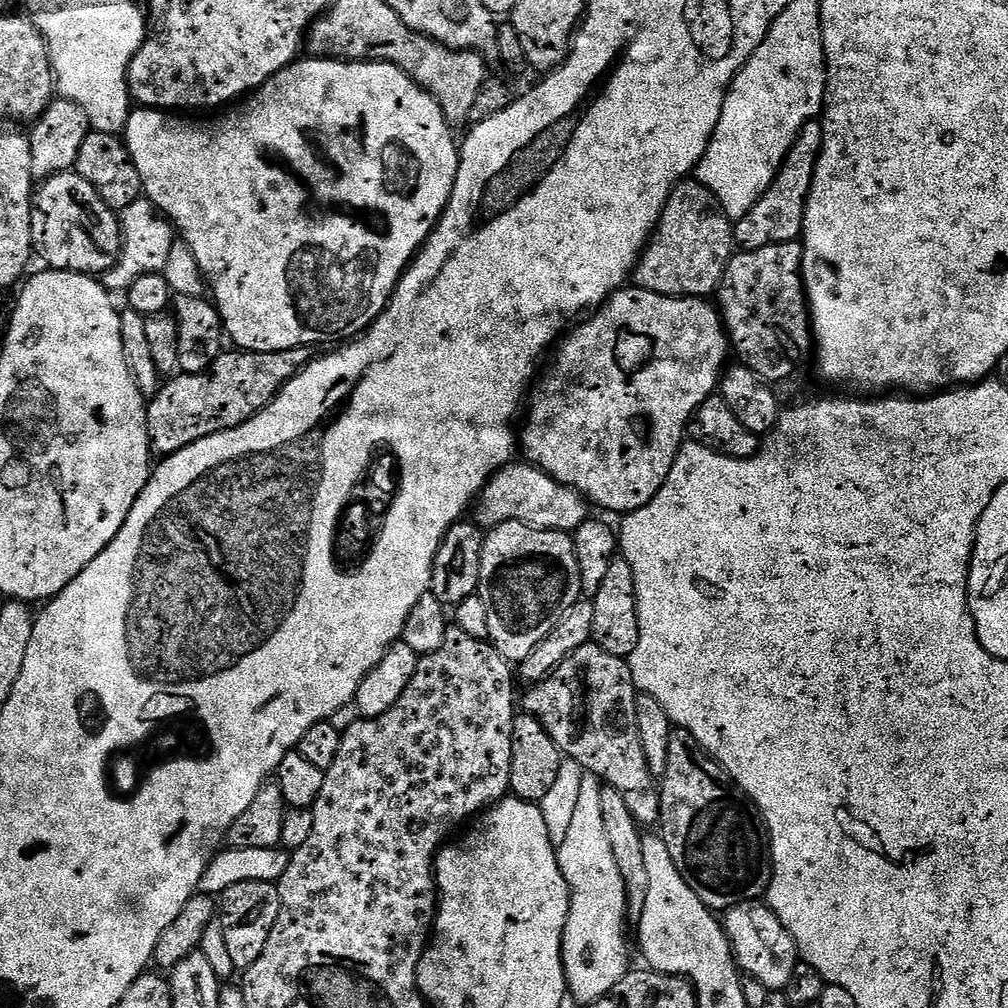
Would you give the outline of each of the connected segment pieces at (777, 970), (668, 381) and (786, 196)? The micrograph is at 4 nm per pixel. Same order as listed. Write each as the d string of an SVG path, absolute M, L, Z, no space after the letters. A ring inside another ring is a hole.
M751 900L745 904L735 904L723 913L722 927L728 934L732 953L736 955L736 963L745 977L766 985L770 990L787 989L798 971L796 943L767 903Z
M625 286L606 301L602 310L593 311L587 319L577 323L559 341L552 365L545 372L543 369L538 379L531 385L530 399L526 404L528 417L524 420L524 429L521 427L518 432L518 444L522 449L522 456L524 452L523 459L550 474L559 484L567 484L569 488L576 489L595 507L597 504L608 512L627 514L646 506L646 502L650 502L650 498L654 498L654 494L658 494L658 490L666 482L676 461L676 455L680 452L680 445L685 443L688 424L692 420L692 415L696 413L696 408L702 402L709 400L717 391L721 375L730 360L730 345L719 311L713 305L711 308L708 303L709 301L704 298L660 296L657 292L645 288Z
M819 119L808 121L802 126L794 146L786 154L774 182L758 198L758 202L741 220L734 224L734 244L737 249L749 252L762 250L762 246L774 246L782 242L800 240L804 230L804 215L808 205L810 186L814 178L814 170L818 166L818 158L822 150L824 125Z

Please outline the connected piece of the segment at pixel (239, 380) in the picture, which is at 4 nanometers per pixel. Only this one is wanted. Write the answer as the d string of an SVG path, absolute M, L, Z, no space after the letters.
M311 347L291 348L290 350L270 350L269 352L246 352L225 350L204 372L185 372L177 374L167 382L161 383L159 392L147 401L148 406L148 444L157 457L173 456L178 450L206 438L210 434L225 432L245 424L276 399L294 377L314 358Z

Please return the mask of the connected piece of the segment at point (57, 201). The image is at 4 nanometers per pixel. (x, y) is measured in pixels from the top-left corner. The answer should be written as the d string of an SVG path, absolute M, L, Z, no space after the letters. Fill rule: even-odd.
M75 170L49 176L35 189L32 201L33 249L54 272L103 277L119 262L123 246L121 217Z

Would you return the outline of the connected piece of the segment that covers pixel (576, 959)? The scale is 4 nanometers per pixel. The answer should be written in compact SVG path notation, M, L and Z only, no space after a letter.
M585 772L578 807L566 836L566 842L558 845L560 869L572 892L572 910L564 931L564 976L568 979L568 992L584 1006L606 996L630 970L628 964L628 940L624 937L624 923L630 920L628 895L618 874L618 862L614 862L614 850L610 850L610 838L606 838L606 826L602 814L602 781L592 772Z

